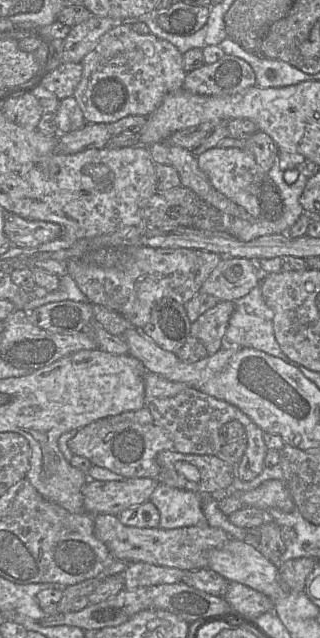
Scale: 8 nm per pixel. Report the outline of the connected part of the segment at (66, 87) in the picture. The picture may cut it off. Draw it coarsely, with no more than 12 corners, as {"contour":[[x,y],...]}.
{"contour":[[82,63],[50,70],[41,86],[63,100],[73,97]]}

